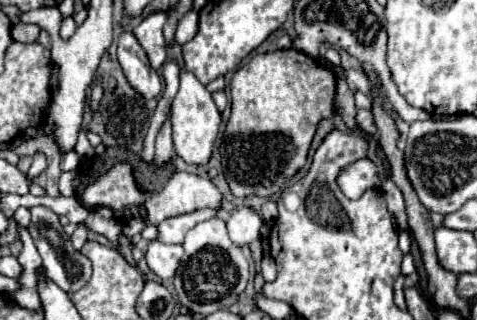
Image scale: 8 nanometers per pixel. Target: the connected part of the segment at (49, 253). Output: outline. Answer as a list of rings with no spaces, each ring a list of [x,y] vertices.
[[[31,207],[31,223],[27,227],[41,259],[43,259],[43,267],[45,267],[45,275],[49,279],[53,279],[63,291],[75,291],[81,289],[89,279],[91,279],[91,263],[87,261],[87,257],[83,257],[81,253],[77,253],[71,245],[71,239],[65,235],[63,225],[59,223],[59,217],[47,209],[47,207]]]

